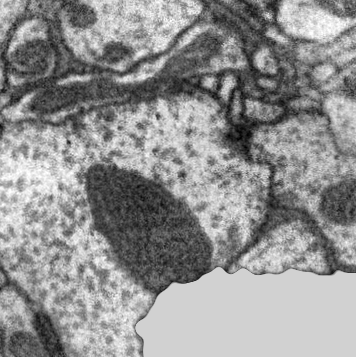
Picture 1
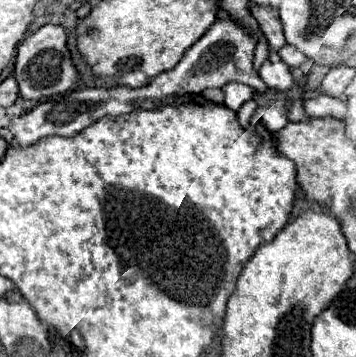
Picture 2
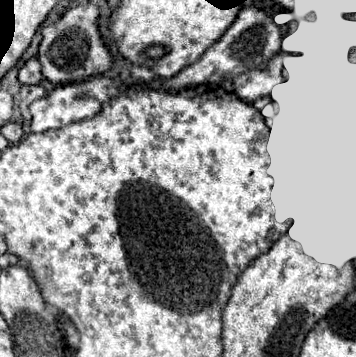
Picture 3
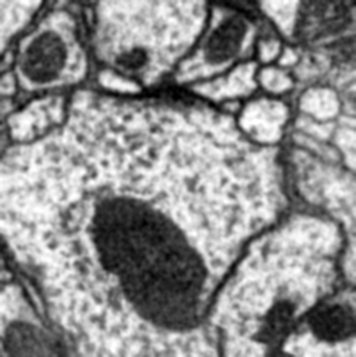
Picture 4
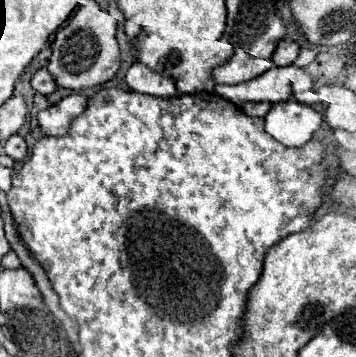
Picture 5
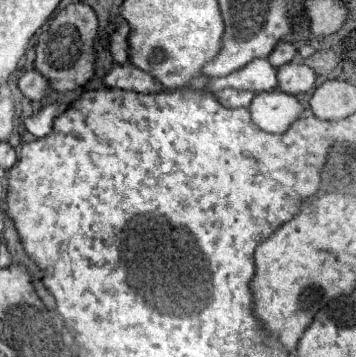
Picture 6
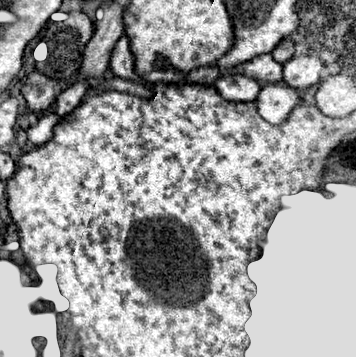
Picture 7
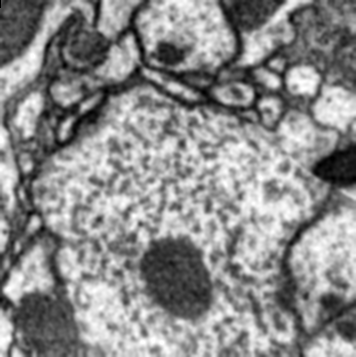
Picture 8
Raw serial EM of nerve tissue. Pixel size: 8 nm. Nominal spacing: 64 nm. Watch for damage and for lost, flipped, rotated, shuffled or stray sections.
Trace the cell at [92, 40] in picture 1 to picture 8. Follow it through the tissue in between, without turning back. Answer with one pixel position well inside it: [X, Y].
[182, 29]

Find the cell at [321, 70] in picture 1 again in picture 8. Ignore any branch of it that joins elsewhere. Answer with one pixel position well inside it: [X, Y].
[337, 106]

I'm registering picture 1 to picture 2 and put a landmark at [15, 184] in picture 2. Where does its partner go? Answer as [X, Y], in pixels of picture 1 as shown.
[6, 170]

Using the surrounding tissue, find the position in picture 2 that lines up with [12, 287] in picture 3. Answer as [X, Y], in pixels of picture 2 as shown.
[6, 308]

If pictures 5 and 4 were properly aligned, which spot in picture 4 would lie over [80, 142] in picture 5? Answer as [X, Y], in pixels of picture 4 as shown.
[51, 144]

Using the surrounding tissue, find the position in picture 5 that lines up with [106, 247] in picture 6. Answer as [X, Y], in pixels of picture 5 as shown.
[114, 248]

